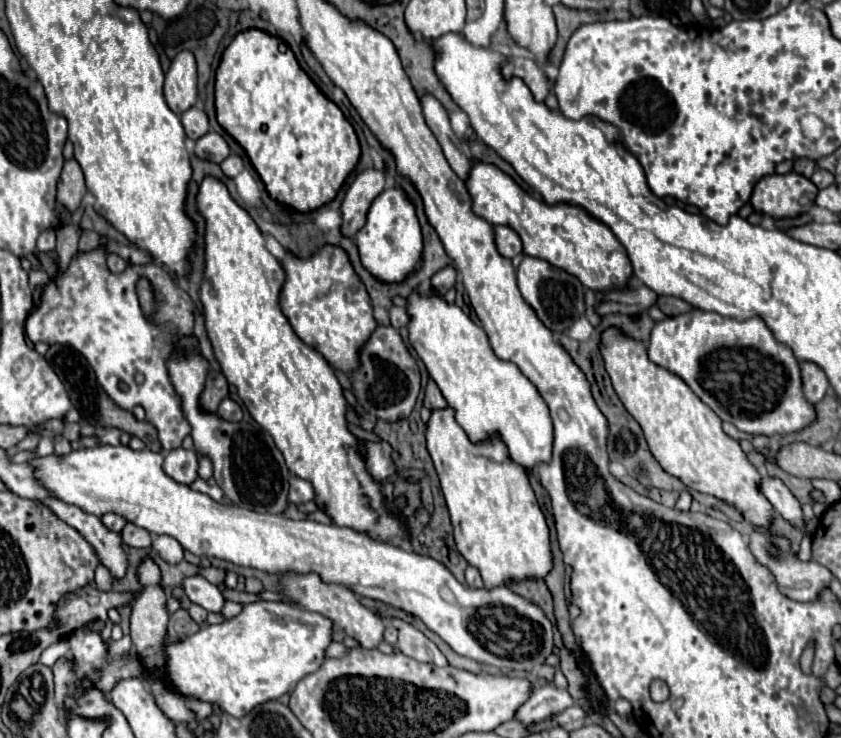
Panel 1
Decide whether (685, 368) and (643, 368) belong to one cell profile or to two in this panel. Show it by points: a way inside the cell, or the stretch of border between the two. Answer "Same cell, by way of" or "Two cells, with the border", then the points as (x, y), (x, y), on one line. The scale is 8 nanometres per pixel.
Two cells, with the border (646, 344), (648, 358), (656, 366), (665, 368), (672, 372), (672, 374), (682, 378), (688, 385), (688, 388), (704, 404), (710, 406), (716, 414)

